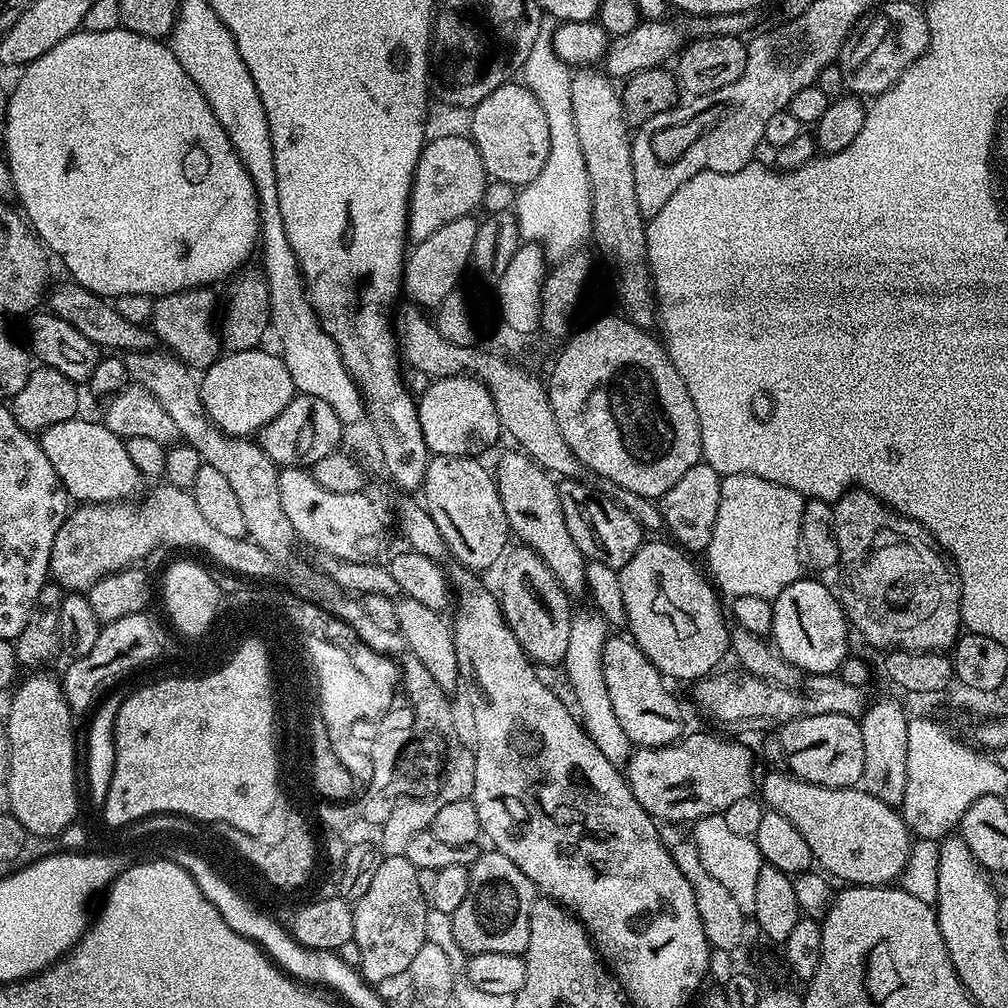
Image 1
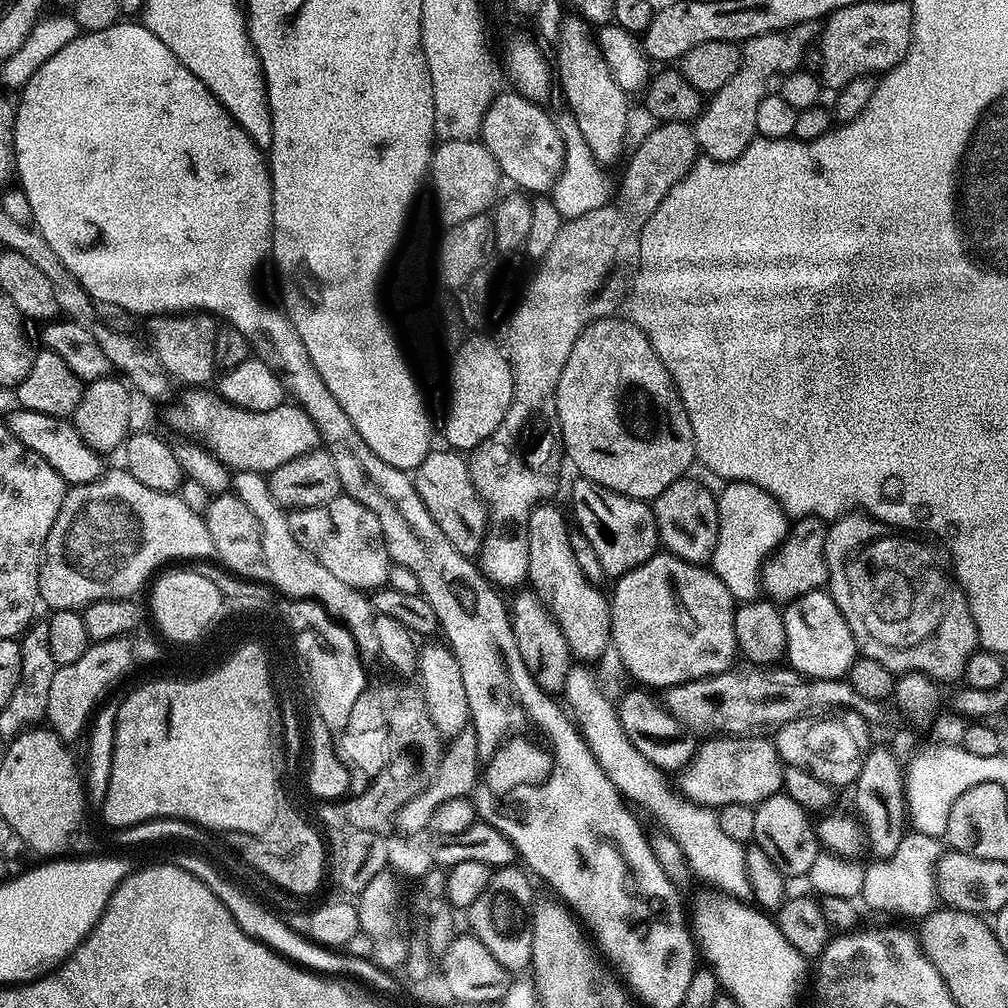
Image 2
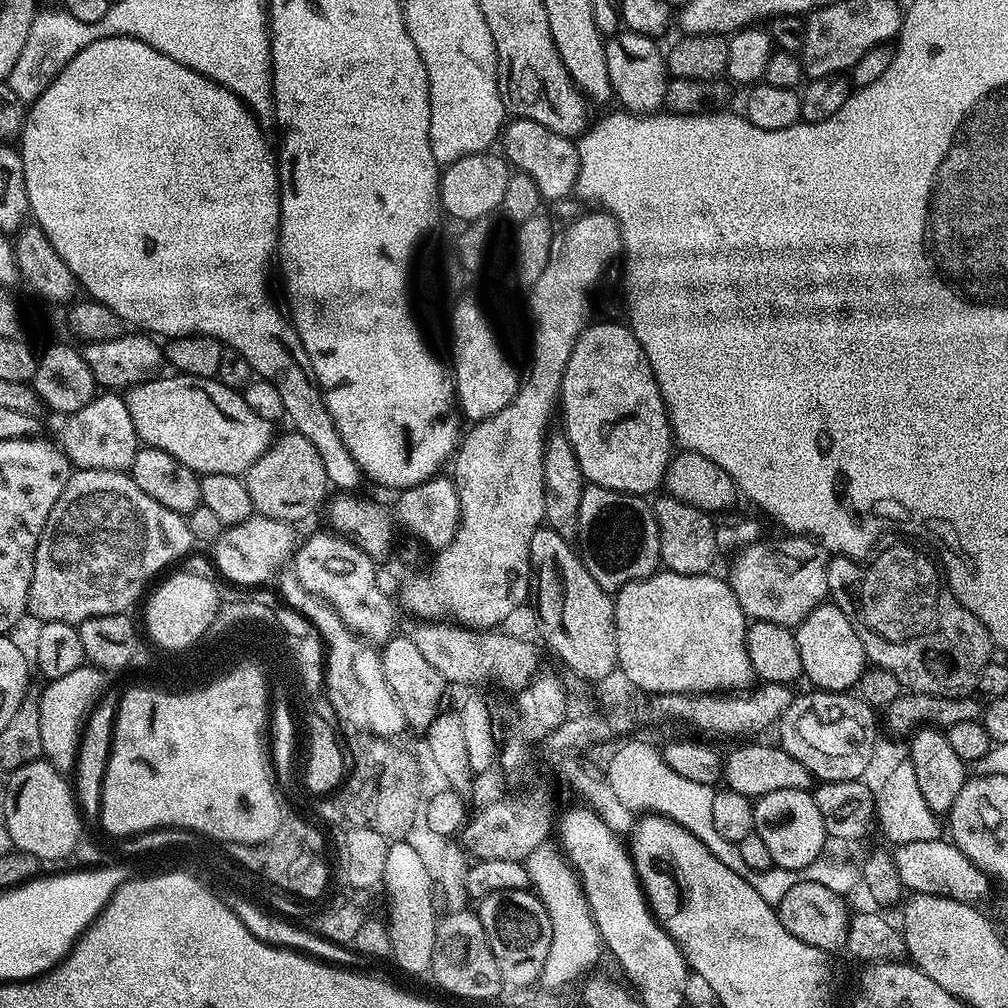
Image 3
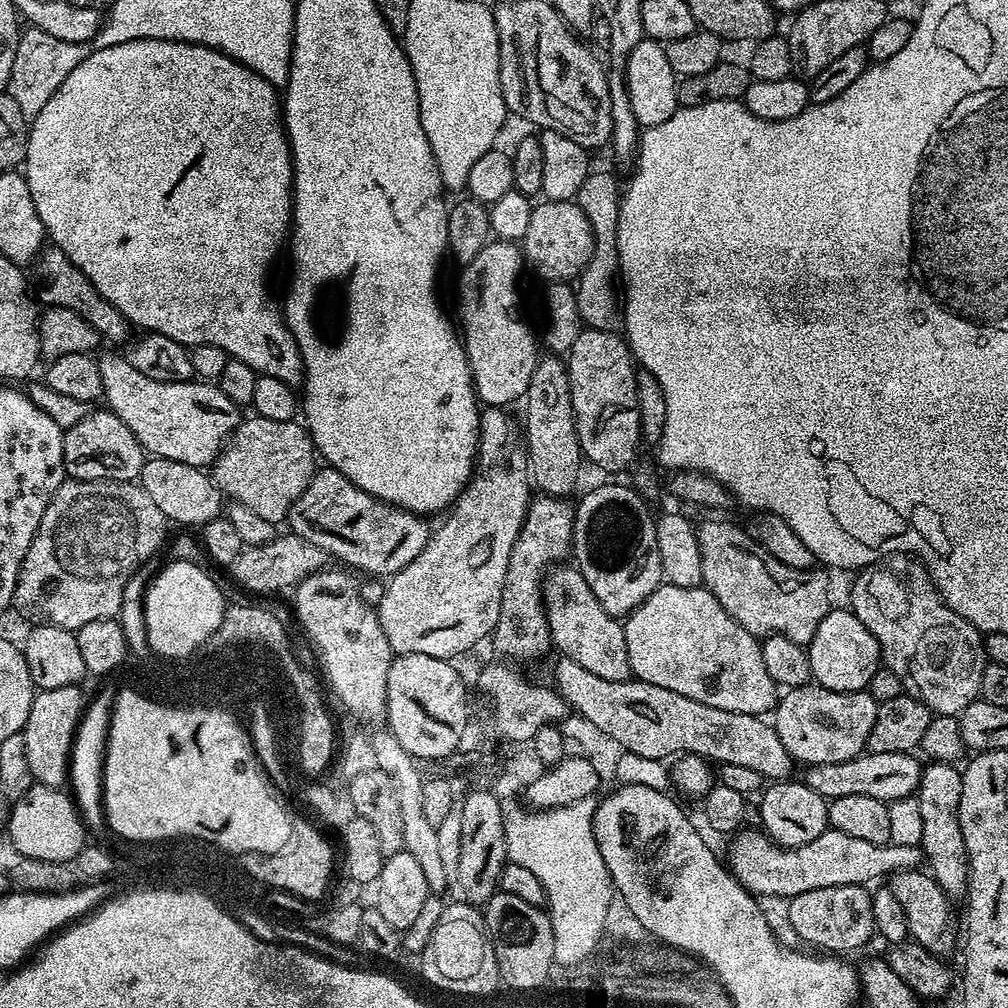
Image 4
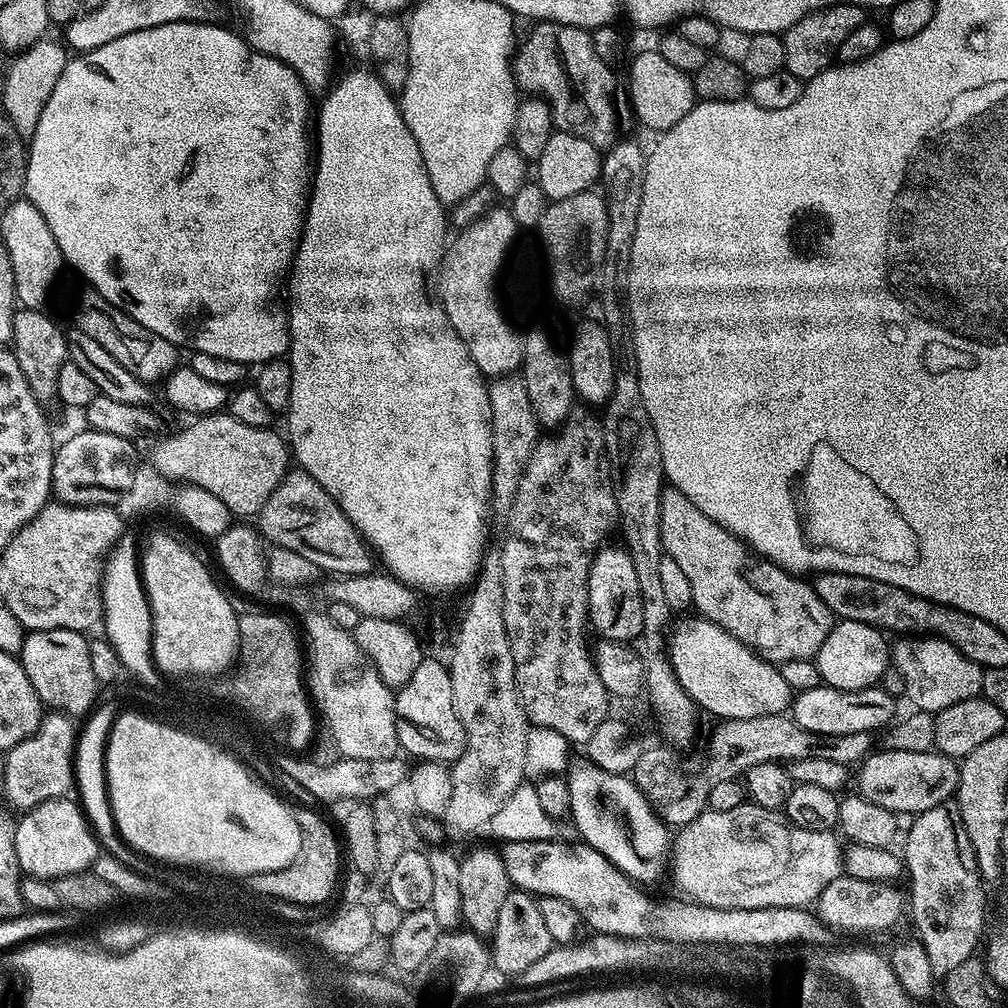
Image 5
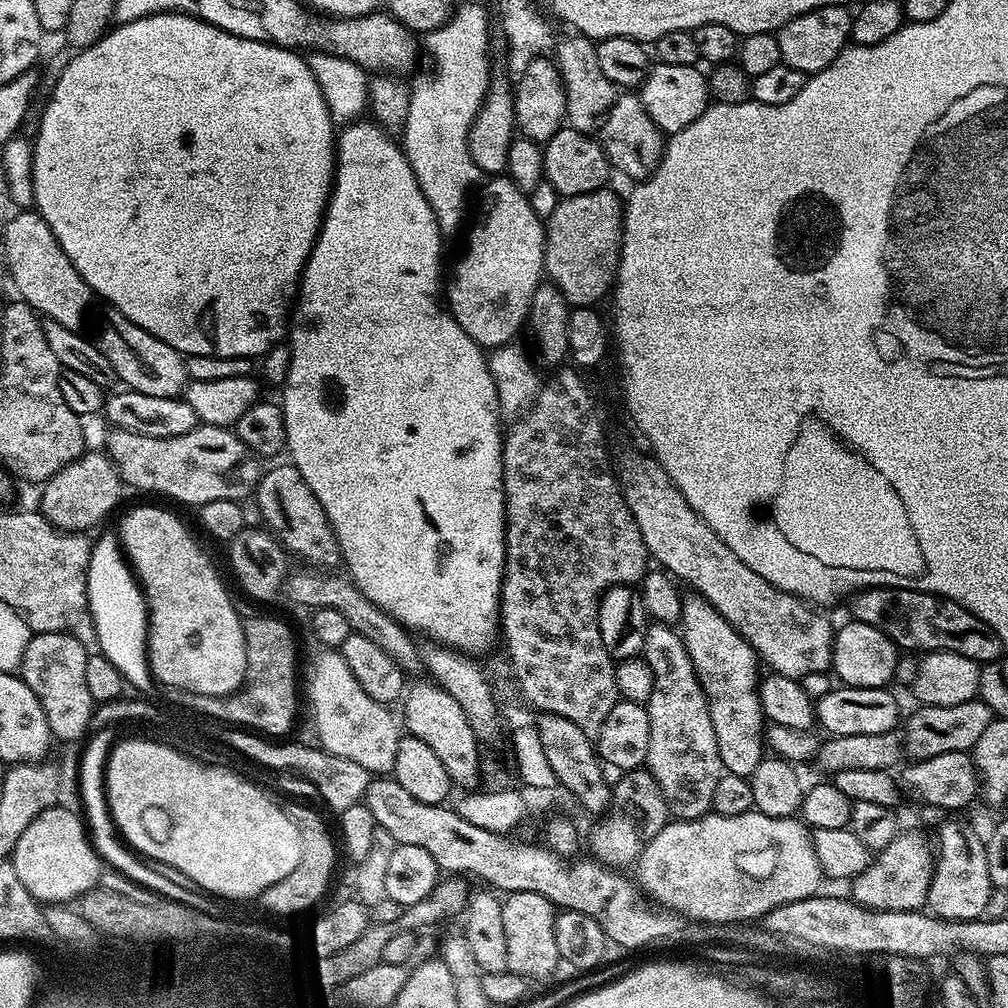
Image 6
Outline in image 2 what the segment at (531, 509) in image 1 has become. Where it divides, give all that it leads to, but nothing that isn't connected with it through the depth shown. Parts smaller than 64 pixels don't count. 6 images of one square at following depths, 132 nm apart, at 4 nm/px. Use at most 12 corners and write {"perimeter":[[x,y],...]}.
{"perimeter":[[552,502],[530,514],[527,583],[573,657],[612,643],[609,597],[582,574]]}

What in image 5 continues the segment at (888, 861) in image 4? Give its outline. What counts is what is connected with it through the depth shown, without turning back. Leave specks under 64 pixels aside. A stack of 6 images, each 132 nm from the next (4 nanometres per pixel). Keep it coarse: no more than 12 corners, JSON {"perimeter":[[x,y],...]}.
{"perimeter":[[751,802],[674,840],[687,899],[808,908],[846,864],[835,831]]}

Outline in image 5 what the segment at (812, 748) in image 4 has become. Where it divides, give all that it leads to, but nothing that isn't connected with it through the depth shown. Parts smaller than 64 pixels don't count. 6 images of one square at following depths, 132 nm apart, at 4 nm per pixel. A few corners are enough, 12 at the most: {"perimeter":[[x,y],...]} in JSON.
{"perimeter":[[821,686],[790,705],[821,738],[875,733],[896,712],[880,686]]}

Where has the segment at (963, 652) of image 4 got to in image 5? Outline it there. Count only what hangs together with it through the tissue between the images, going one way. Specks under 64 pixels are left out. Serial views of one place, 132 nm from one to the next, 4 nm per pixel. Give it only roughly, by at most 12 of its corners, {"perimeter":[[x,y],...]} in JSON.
{"perimeter":[[941,636],[891,645],[913,709],[981,695],[984,669]]}

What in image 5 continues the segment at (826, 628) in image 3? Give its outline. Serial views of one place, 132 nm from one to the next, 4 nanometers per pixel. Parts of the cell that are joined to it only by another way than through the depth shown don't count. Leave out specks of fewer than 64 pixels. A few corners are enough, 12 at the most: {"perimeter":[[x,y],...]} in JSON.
{"perimeter":[[833,623],[814,657],[838,690],[879,685],[890,667],[885,633]]}

